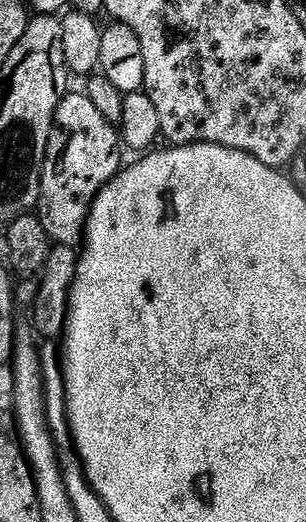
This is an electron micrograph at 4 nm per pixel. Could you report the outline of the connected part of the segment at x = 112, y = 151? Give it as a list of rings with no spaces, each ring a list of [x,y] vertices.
[[[66,94],[57,108],[41,167],[41,197],[35,213],[53,244],[77,248],[85,239],[89,211],[97,195],[110,184],[123,163],[118,129],[84,94]]]

